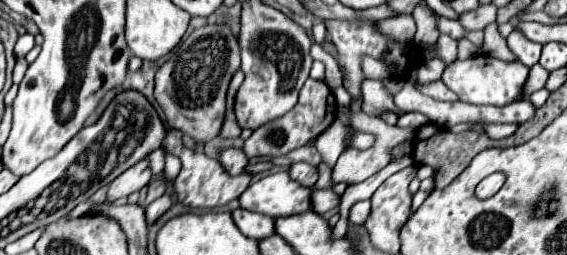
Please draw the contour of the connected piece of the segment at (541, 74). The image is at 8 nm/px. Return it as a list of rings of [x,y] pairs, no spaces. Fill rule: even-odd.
[[[533,65],[531,71],[529,71],[529,77],[527,77],[527,83],[523,85],[523,95],[519,97],[519,101],[527,99],[531,93],[539,91],[545,85],[547,77],[549,77],[549,71],[547,69],[543,69],[541,65]]]

